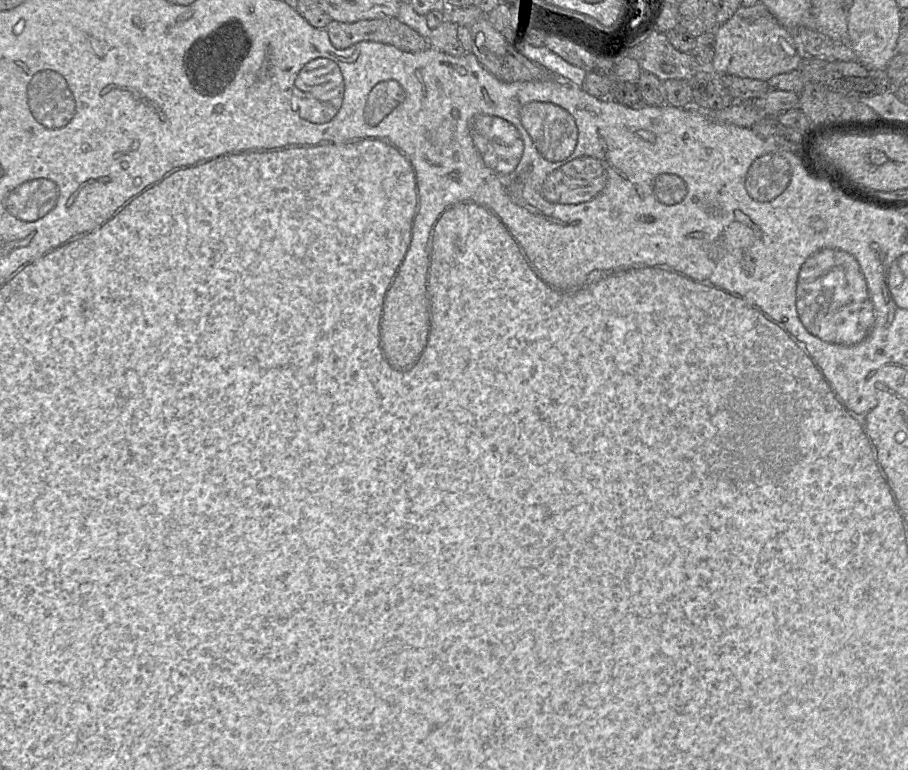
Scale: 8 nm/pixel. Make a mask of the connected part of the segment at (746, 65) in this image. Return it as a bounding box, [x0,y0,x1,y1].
[711,3,803,81]

